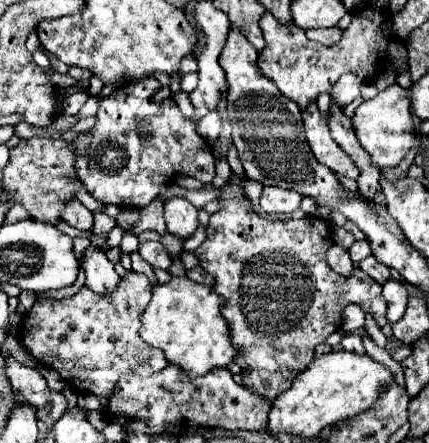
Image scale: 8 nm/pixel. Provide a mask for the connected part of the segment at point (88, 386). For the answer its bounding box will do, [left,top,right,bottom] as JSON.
[21,270,169,396]

